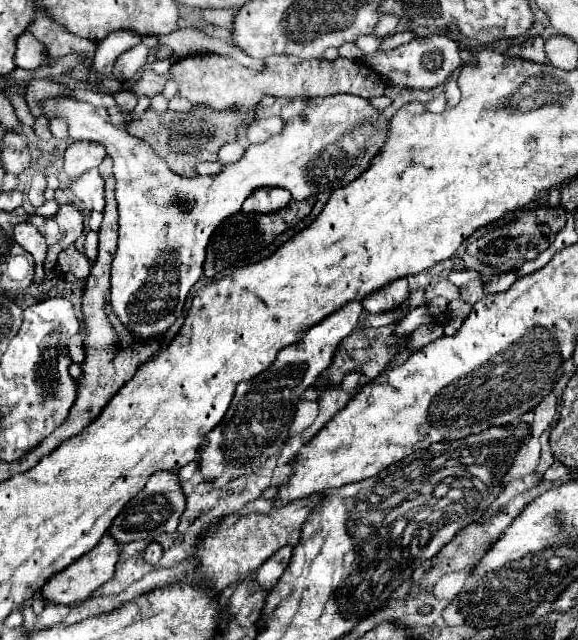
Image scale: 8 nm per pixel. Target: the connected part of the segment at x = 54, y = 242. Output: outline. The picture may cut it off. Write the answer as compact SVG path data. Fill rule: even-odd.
M61 205L59 211L45 219L43 237L47 239L47 257L45 257L45 271L53 271L53 265L57 261L57 255L73 245L77 237L83 233L83 215L69 205Z

